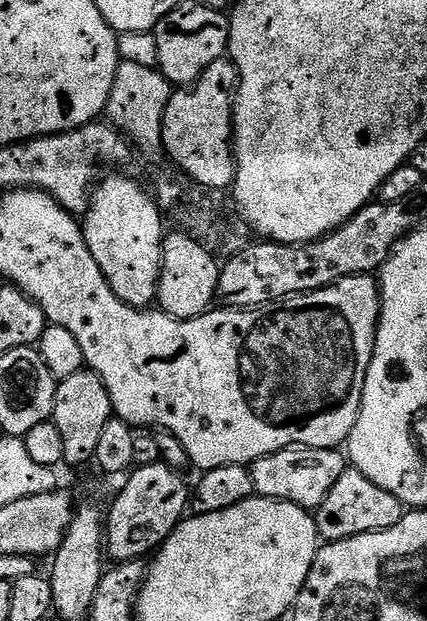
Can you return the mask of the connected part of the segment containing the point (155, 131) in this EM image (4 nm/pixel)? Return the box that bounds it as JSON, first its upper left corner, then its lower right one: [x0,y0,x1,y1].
[106,61,172,159]

